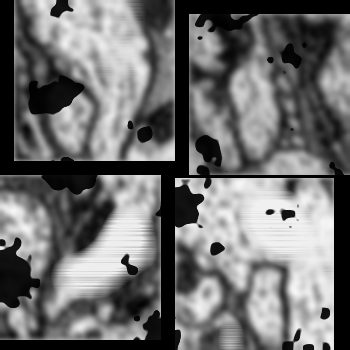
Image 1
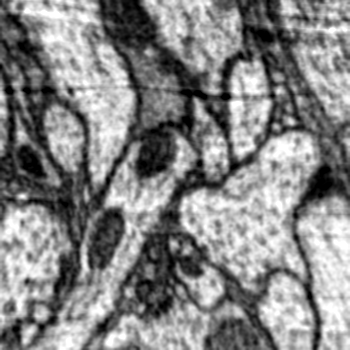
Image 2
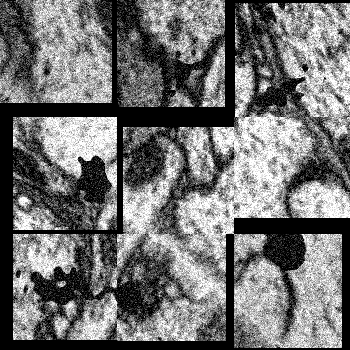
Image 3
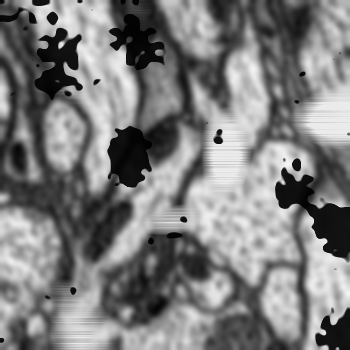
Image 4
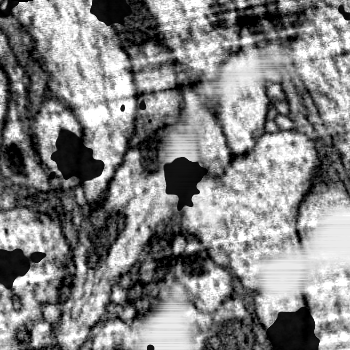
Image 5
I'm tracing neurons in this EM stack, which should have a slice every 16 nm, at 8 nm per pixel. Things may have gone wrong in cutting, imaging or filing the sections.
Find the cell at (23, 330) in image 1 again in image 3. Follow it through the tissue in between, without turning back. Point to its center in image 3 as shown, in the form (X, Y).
(61, 325)

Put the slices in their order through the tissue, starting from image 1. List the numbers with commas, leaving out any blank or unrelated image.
1, 4, 5, 2, 3

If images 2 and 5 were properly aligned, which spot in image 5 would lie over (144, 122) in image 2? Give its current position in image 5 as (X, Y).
(140, 131)

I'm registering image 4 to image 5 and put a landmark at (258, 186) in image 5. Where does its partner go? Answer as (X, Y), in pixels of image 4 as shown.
(257, 194)

